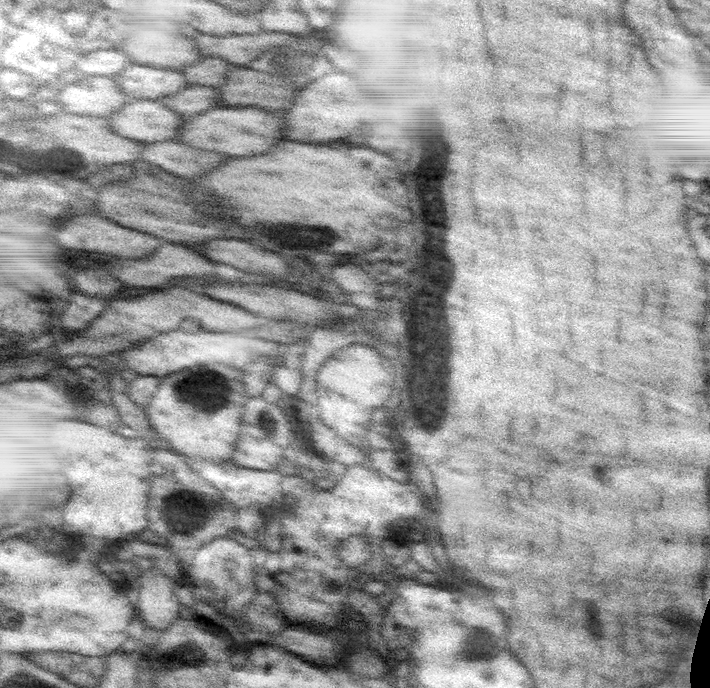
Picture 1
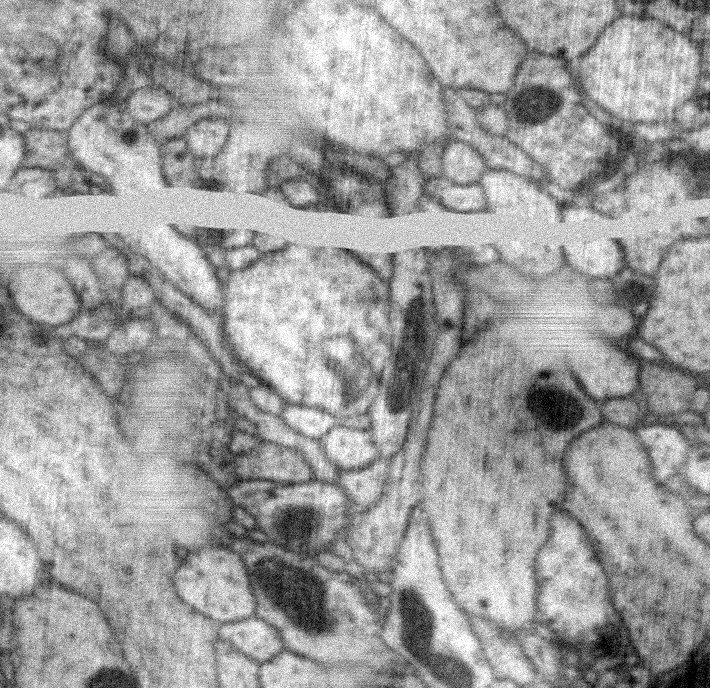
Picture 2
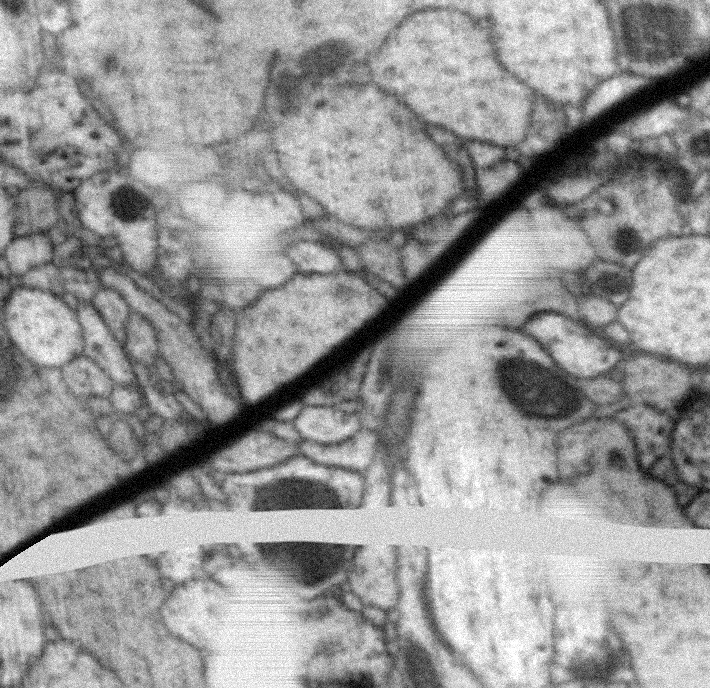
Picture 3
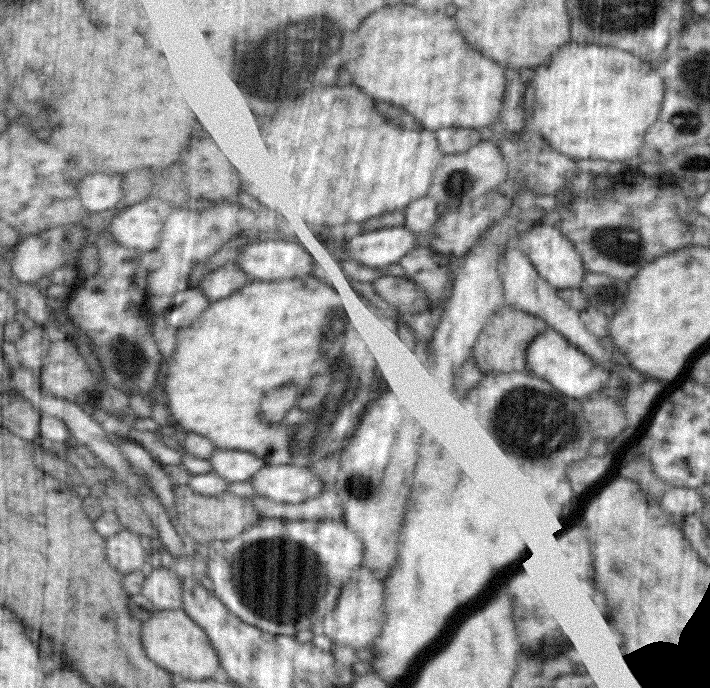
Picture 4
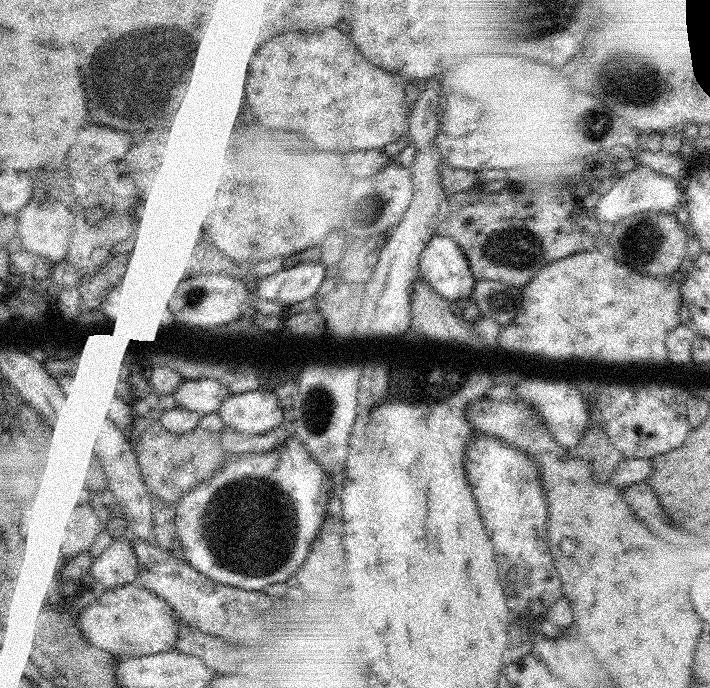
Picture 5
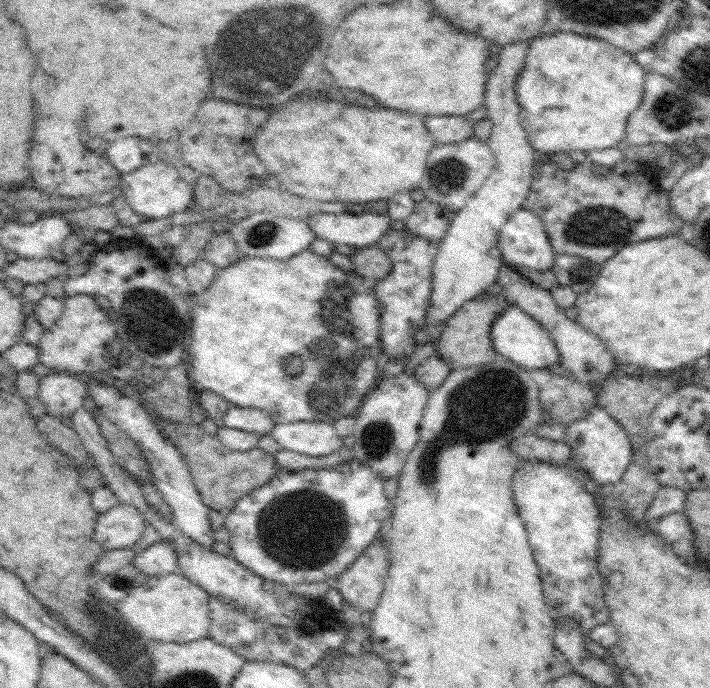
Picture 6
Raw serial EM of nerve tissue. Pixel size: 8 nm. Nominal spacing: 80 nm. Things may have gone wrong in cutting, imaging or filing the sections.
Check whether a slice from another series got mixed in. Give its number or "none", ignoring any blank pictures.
1

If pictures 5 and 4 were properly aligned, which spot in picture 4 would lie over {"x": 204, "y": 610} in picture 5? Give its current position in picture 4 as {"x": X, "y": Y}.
{"x": 231, "y": 647}

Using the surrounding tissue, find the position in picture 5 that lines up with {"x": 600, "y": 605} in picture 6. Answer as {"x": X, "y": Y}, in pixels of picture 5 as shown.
{"x": 555, "y": 581}

